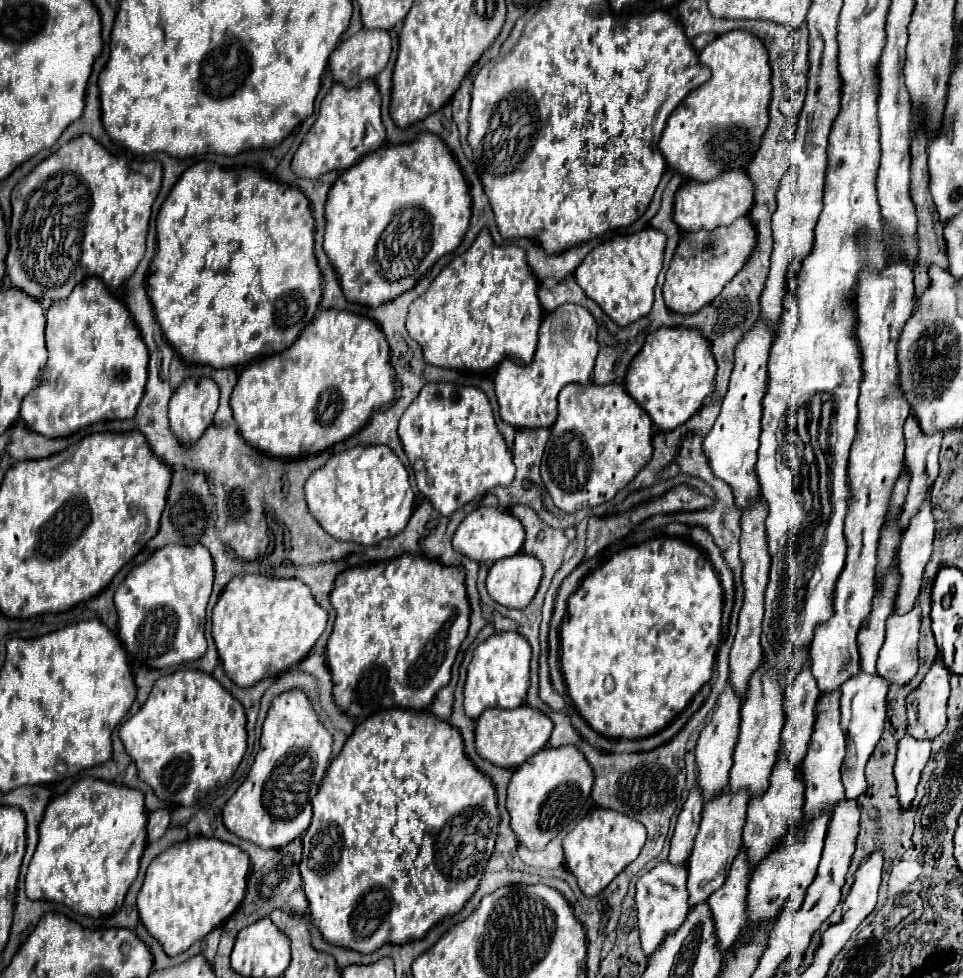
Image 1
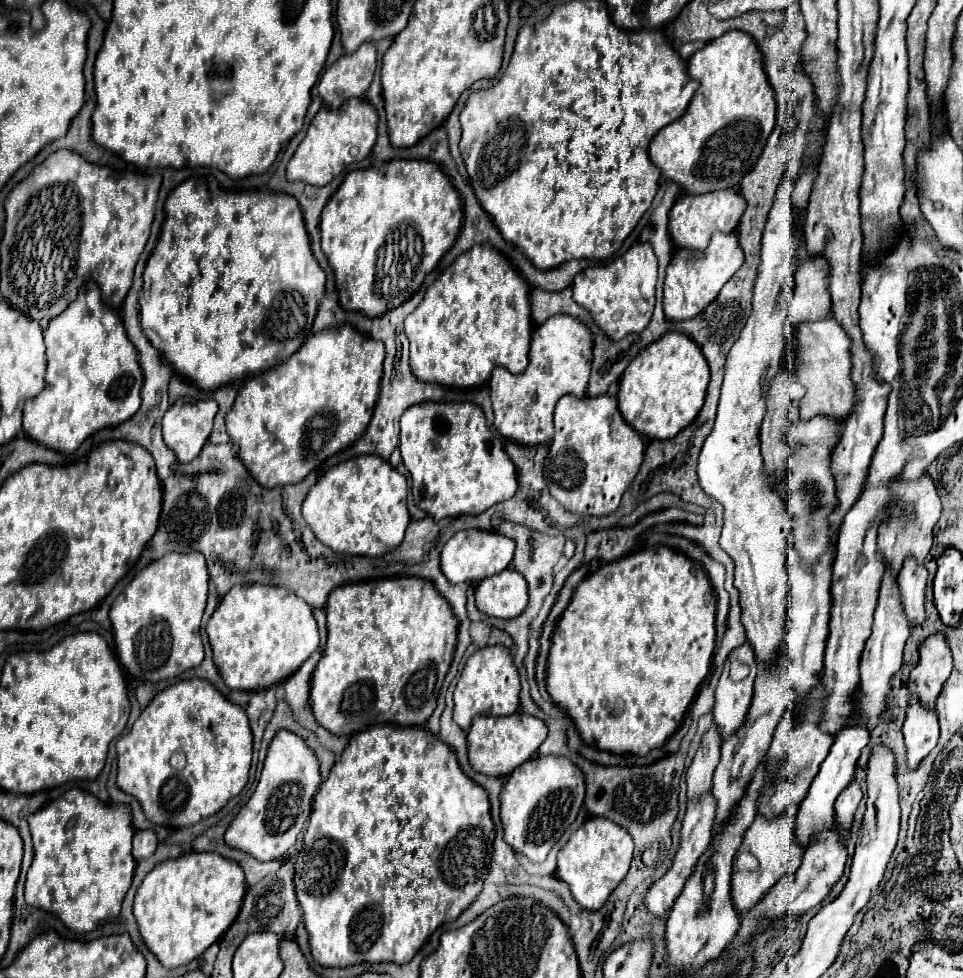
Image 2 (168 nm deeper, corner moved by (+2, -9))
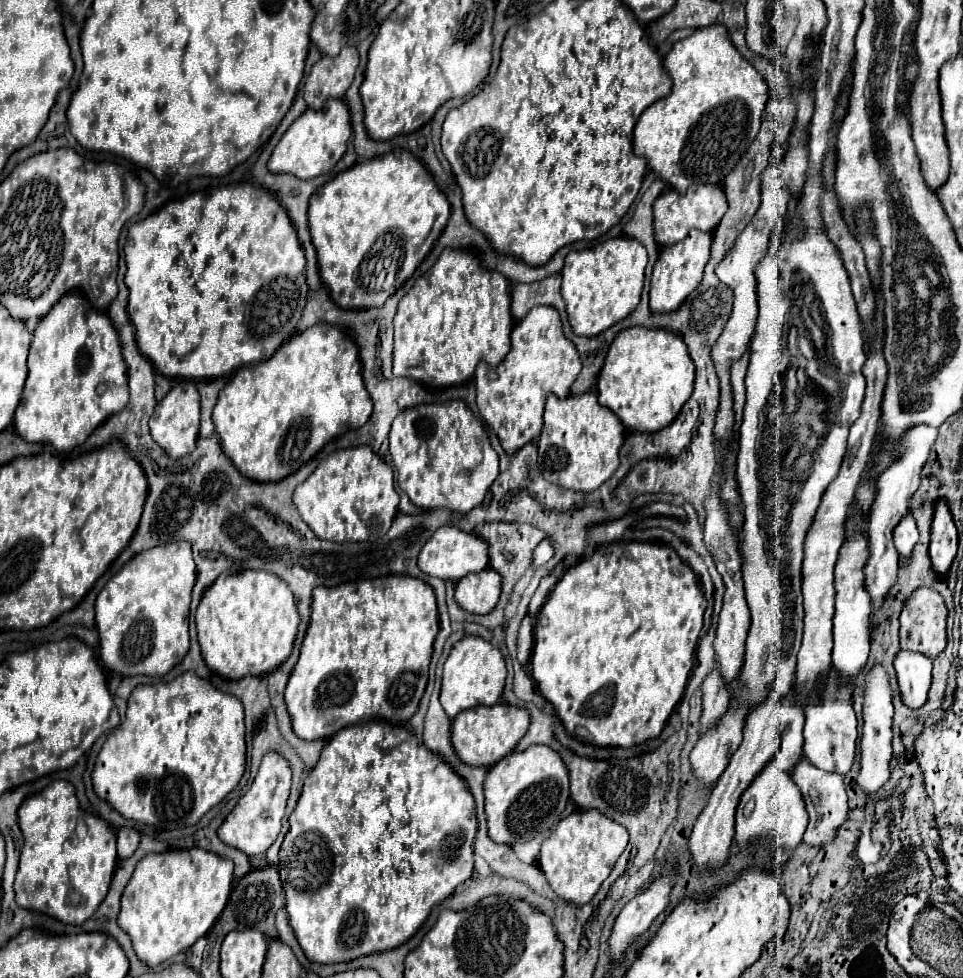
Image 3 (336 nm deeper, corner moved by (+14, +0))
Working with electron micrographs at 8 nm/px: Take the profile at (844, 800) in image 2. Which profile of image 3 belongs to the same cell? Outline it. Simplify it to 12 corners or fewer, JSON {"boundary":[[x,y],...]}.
{"boundary":[[830,671],[806,711],[804,755],[844,777],[856,749],[848,691]]}

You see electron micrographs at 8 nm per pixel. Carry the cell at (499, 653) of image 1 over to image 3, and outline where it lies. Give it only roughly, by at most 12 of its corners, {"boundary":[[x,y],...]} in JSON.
{"boundary":[[466,635],[444,663],[440,703],[450,719],[496,705],[500,649]]}

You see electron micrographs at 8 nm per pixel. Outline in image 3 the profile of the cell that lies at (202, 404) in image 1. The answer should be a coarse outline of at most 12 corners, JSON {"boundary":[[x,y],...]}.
{"boundary":[[176,383],[156,405],[150,433],[170,457],[194,451],[200,395]]}

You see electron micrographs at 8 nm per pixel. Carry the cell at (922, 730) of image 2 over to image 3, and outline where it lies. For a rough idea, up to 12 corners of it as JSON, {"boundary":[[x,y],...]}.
{"boundary":[[900,651],[894,669],[902,703],[924,707],[932,661]]}

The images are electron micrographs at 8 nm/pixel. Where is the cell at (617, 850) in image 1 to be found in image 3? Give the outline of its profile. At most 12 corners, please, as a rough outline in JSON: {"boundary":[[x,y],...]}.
{"boundary":[[574,811],[542,843],[538,865],[558,897],[596,895],[628,831]]}

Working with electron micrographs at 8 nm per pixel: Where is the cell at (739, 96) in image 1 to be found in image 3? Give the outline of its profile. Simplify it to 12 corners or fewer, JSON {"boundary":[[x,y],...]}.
{"boundary":[[724,25],[674,43],[634,153],[722,183],[770,99]]}

